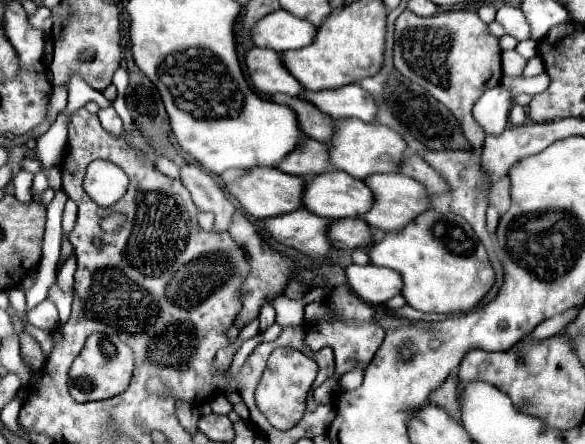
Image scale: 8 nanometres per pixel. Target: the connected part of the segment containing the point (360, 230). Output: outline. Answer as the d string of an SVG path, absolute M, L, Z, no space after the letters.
M352 218L352 220L338 220L330 226L330 240L334 248L356 250L356 248L372 246L374 236L372 236L372 228L364 220Z

